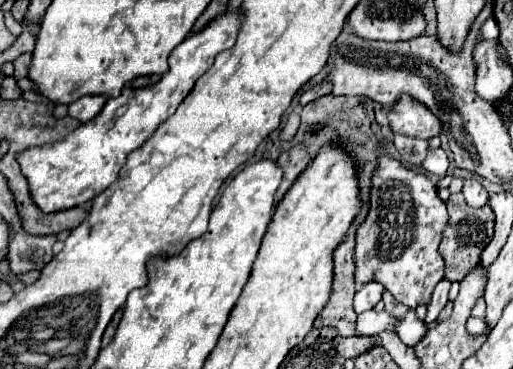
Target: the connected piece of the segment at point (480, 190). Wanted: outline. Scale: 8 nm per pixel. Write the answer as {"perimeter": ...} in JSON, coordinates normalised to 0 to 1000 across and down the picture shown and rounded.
{"perimeter":[[[910,482],[910,488],[906,488],[903,531],[906,531],[906,542],[910,542],[910,553],[914,553],[918,564],[938,564],[938,558],[949,553],[949,542],[953,542],[949,515],[945,515],[930,488],[922,488],[922,482]]]}

